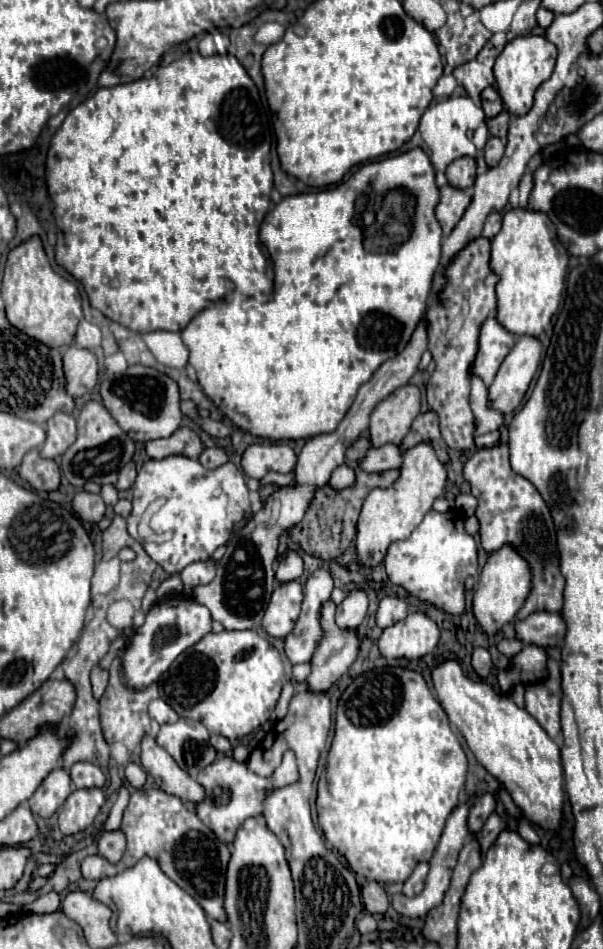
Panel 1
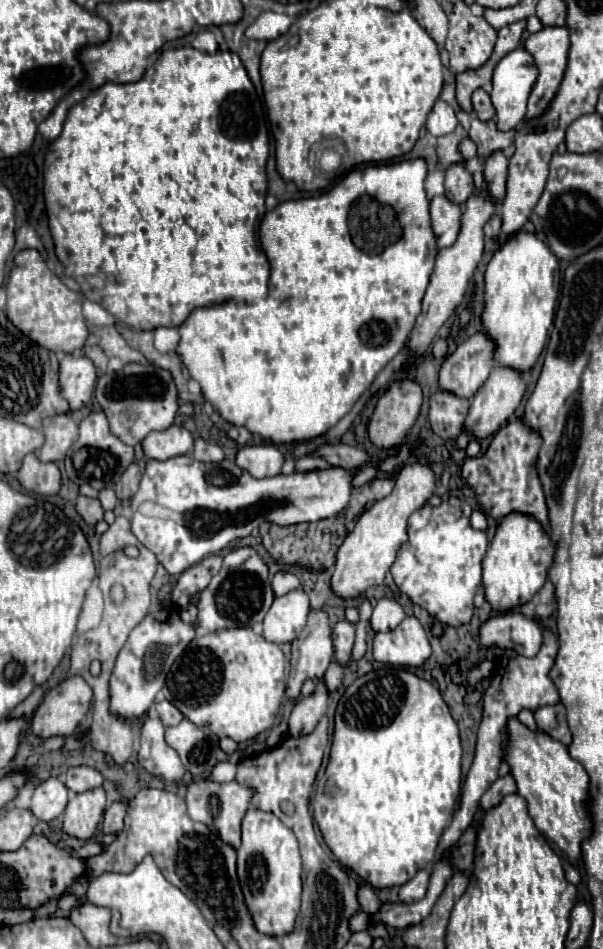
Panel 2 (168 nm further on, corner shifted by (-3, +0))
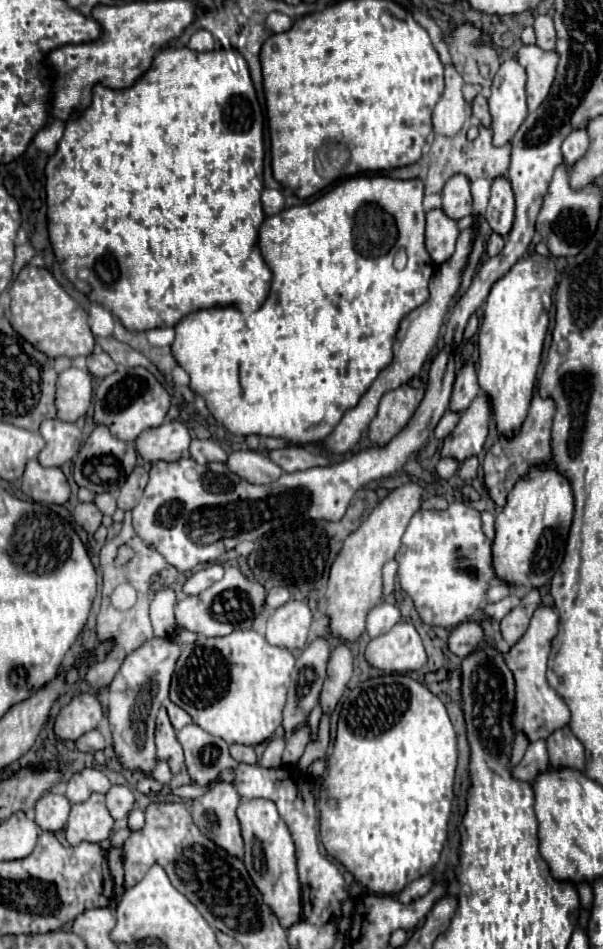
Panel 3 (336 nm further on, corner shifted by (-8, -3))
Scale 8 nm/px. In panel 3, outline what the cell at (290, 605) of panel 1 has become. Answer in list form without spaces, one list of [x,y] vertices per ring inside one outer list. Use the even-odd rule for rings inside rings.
[[[288,601],[278,607],[266,625],[266,641],[284,649],[304,649],[312,623],[310,607],[302,601]]]

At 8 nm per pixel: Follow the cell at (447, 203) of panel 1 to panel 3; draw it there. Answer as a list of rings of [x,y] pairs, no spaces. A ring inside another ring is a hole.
[[[442,209],[426,213],[426,249],[436,265],[448,261],[454,253],[458,225]]]

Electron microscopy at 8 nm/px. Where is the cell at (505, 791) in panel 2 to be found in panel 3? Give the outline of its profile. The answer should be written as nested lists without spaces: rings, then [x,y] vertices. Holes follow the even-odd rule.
[[[538,739],[528,745],[524,759],[518,763],[518,767],[514,767],[514,775],[518,779],[534,783],[534,779],[540,773],[546,773],[548,767],[550,767],[550,761],[548,761],[548,753],[546,753],[546,741]]]

